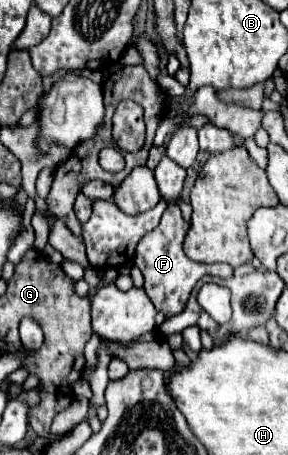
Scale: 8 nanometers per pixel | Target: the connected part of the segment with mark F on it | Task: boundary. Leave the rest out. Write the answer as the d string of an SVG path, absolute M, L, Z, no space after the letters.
M173 202L168 204L163 219L159 227L155 227L155 231L147 233L139 245L137 245L137 253L135 253L135 265L141 269L145 283L143 283L143 291L147 293L147 297L153 301L153 305L157 309L163 309L166 318L177 315L183 311L191 289L195 287L195 281L199 281L206 275L218 276L228 279L233 275L234 269L227 263L219 263L219 265L207 265L207 263L197 263L191 261L185 253L183 253L183 239L189 231L189 223L183 219L183 215L179 206Z

